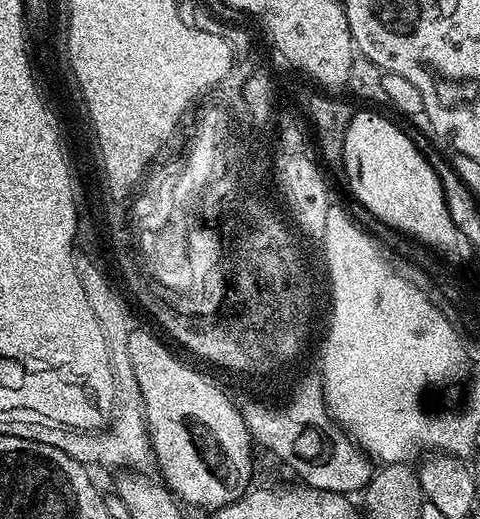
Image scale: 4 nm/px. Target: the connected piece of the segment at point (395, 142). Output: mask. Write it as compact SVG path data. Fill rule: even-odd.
M354 111L343 138L343 176L349 179L352 199L387 227L443 254L447 248L453 248L455 223L448 214L450 201L445 198L445 188L436 170L399 125L380 116L380 111L369 111L373 112Z

